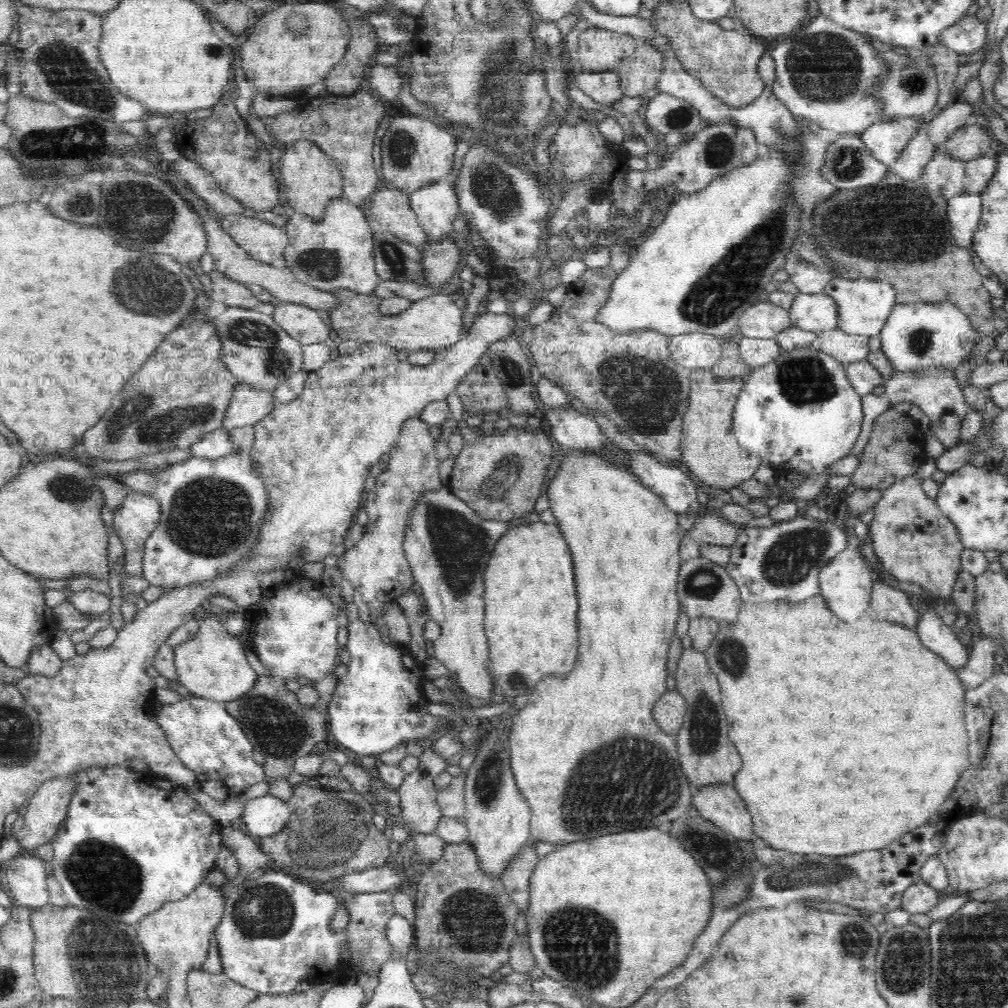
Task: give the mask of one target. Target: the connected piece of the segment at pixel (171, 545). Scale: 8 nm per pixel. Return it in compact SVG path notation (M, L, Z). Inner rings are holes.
M237 449L233 454L217 460L191 457L189 460L158 471L157 476L158 485L153 495L161 505L161 522L154 532L146 539L145 553L143 556L143 576L150 585L156 587L178 586L179 588L184 588L184 586L190 586L190 584L210 584L210 582L216 580L216 578L224 578L224 575L229 575L234 567L237 567L249 557L253 546L259 539L262 524L264 524L264 520L266 520L269 500L268 491L266 491L266 487L264 487L264 482L260 479L260 475L258 475L256 469L252 467L252 459L250 459L250 454L248 454L248 452L244 453Z

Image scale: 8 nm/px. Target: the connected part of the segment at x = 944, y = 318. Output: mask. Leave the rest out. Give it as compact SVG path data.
M930 302L930 304L896 304L894 308L892 308L892 312L890 312L890 316L888 316L888 320L886 320L886 324L884 324L884 328L882 328L879 337L880 337L880 348L886 354L886 357L890 359L890 363L892 363L892 372L896 371L923 371L924 369L929 369L930 367L934 367L934 369L950 369L950 371L954 371L955 368L963 362L965 359L969 359L972 356L973 348L976 341L977 335L976 328L972 328L970 321L962 312L960 312L952 302Z

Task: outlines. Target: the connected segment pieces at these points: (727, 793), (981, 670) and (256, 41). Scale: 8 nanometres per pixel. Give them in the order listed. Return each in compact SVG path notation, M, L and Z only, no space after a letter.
M733 783L708 784L696 788L692 804L704 819L713 822L737 839L752 843L759 839L752 828L752 815L736 792Z
M981 636L973 645L968 662L964 668L958 668L956 674L964 689L980 686L989 676L992 676L996 665L994 655L1002 650L1002 641L994 641L990 637Z
M296 2L283 3L276 10L268 12L260 18L248 36L248 42L241 44L241 66L245 78L254 86L255 92L270 93L270 95L303 96L305 89L316 82L322 82L328 73L346 54L351 40L351 29L340 9L329 3Z

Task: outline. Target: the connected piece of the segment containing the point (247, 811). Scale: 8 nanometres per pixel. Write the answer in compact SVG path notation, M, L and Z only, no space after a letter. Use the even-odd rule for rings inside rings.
M270 794L248 799L240 816L241 827L259 839L284 830L291 811L287 804Z

